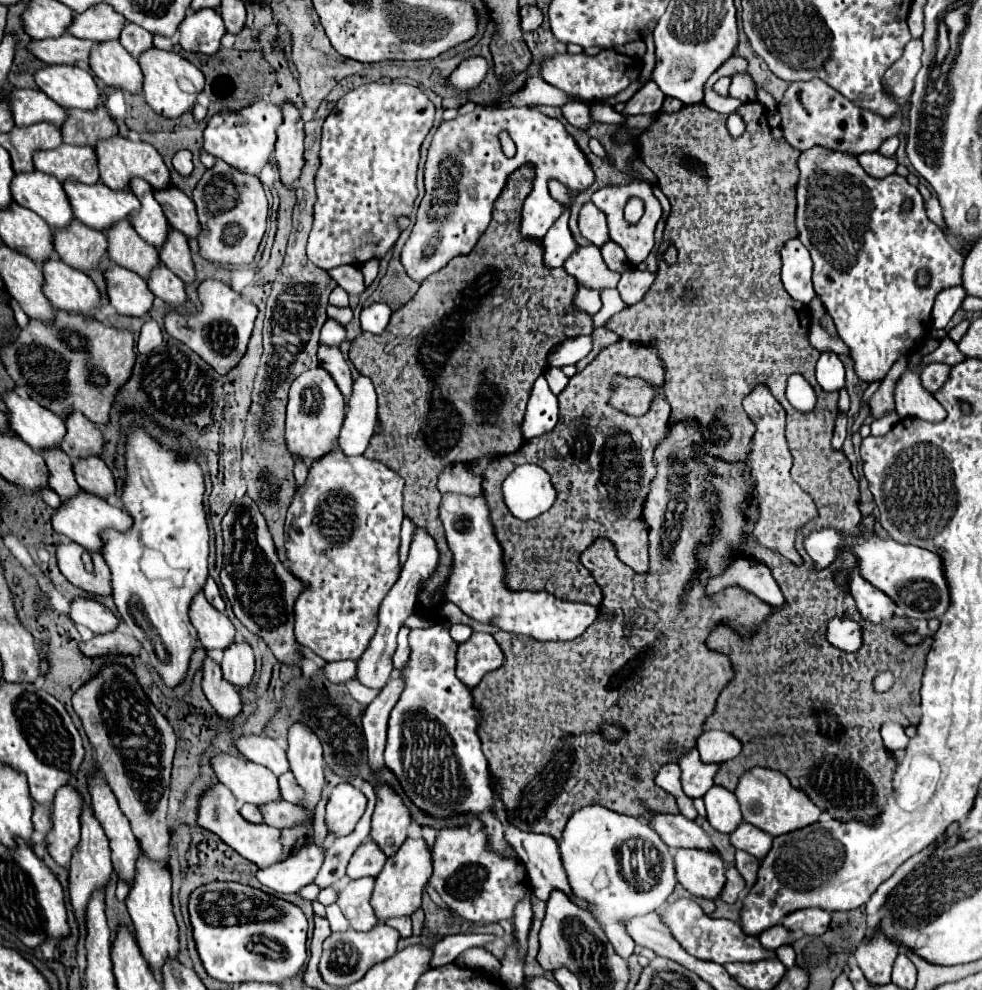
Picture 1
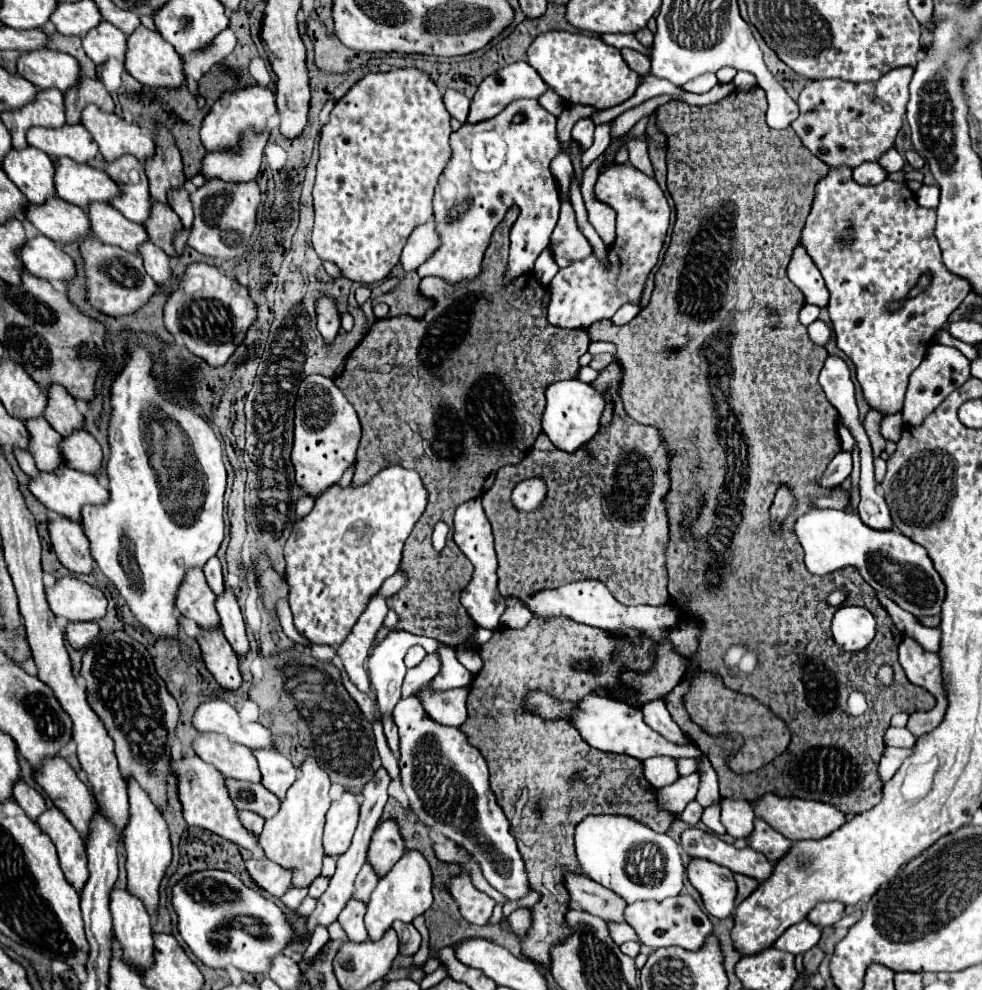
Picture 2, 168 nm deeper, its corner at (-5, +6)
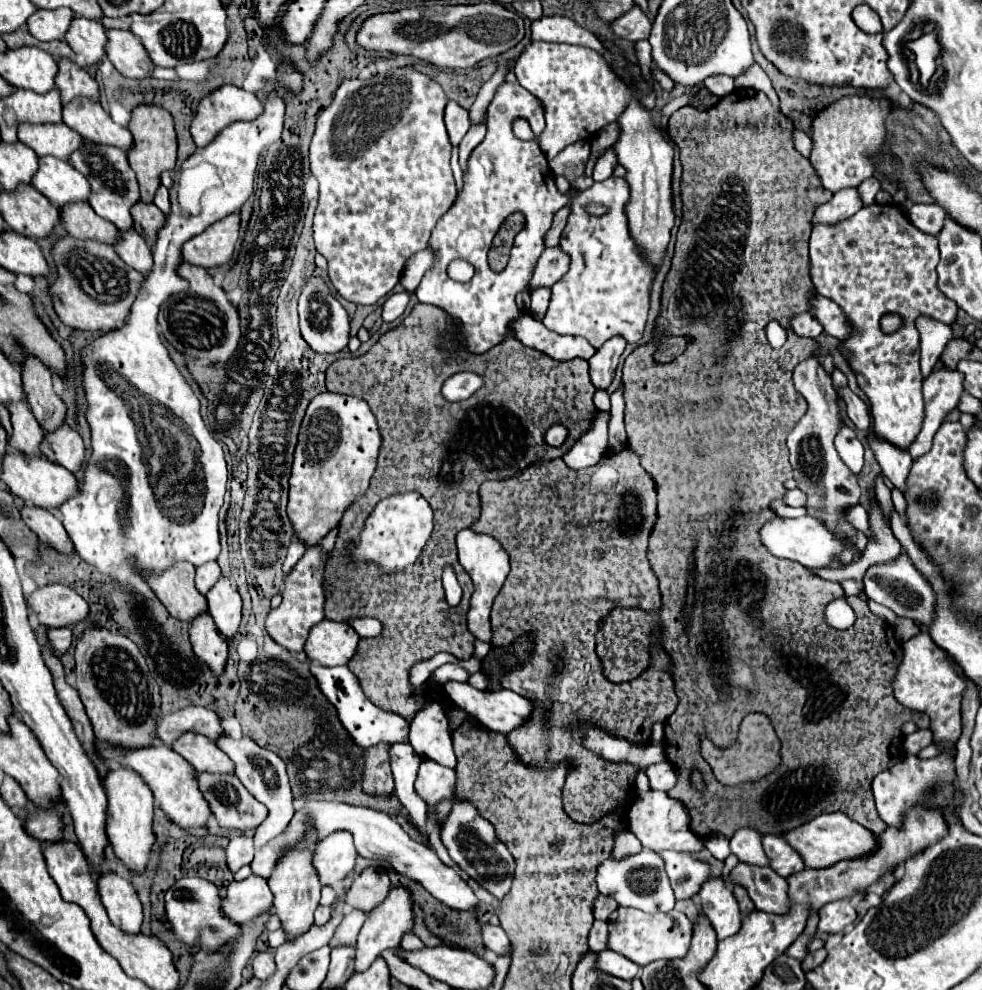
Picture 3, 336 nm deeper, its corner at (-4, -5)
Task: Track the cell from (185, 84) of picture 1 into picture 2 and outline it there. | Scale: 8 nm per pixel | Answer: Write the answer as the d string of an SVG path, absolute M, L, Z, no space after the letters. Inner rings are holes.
M144 26L136 28L126 38L124 66L130 76L134 76L138 82L146 86L180 86L184 82L184 68L182 68L182 60L176 54L176 50L166 40L162 40L158 32L148 30Z

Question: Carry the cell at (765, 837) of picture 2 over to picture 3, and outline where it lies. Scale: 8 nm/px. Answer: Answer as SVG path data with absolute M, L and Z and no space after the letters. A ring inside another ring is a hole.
M763 835L763 849L765 855L769 857L771 869L777 871L781 877L805 869L799 853L789 843L785 843L785 839L779 835Z

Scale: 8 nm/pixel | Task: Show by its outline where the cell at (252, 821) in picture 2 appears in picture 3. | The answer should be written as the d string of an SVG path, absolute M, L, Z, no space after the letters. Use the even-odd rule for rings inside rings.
M241 833L241 835L233 837L229 847L227 847L227 865L235 873L243 865L249 865L249 861L253 861L253 855L255 855L253 835L251 833Z

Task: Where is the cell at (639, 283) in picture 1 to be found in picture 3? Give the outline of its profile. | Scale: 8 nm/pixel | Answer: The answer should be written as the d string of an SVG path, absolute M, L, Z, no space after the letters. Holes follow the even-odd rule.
M615 335L613 339L605 341L601 349L597 349L597 353L589 359L589 375L591 375L591 383L599 389L607 389L607 385L611 383L613 375L615 375L615 367L619 361L619 355L623 353L627 341L621 335Z

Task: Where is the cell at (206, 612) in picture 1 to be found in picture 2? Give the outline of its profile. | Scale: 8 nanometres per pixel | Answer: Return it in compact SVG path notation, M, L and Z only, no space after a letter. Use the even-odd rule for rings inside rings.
M188 568L182 584L178 586L176 608L182 616L194 620L200 628L216 628L220 626L220 618L216 612L216 594L204 580L200 568Z

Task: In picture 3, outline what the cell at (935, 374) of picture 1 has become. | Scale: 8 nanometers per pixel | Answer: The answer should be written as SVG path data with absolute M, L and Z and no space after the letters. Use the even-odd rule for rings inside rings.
M933 369L929 377L923 379L923 403L925 417L921 423L921 431L915 441L909 445L909 453L913 459L925 455L929 451L933 435L937 433L943 419L957 407L963 395L963 375L955 369Z

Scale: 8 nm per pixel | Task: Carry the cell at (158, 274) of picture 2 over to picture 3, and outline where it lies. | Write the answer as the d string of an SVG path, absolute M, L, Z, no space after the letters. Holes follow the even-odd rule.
M133 229L121 231L121 243L115 245L115 251L129 267L139 271L141 275L149 275L149 271L153 269L153 253L147 247L145 239L141 239L141 235L137 235Z

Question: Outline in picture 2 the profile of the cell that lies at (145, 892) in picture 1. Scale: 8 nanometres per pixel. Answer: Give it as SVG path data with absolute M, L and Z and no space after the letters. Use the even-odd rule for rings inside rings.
M128 778L126 786L128 786L128 804L130 804L130 818L124 828L128 888L132 894L136 894L144 902L150 914L156 914L158 912L158 886L172 860L170 834L168 834L168 826L160 810L156 808L156 804L152 804L146 790L142 790L134 778Z

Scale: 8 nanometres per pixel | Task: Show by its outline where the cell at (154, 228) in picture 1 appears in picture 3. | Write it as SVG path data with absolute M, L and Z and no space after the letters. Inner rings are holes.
M85 139L85 147L81 151L73 153L71 165L89 179L91 191L93 191L93 197L89 197L89 205L95 209L95 213L101 215L103 219L115 223L121 231L131 229L133 227L131 207L139 201L139 183L135 179L133 169L129 167L127 155L123 151L117 151L115 147L97 145L97 143Z

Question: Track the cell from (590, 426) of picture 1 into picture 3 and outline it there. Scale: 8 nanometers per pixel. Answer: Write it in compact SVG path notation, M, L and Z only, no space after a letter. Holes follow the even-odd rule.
M625 445L619 453L611 453L609 451L601 457L601 461L589 469L581 469L581 471L573 471L569 469L561 459L551 459L551 461L541 461L541 463L535 463L527 469L523 469L517 477L511 477L511 479L505 479L505 481L485 481L481 485L481 517L471 525L471 529L475 533L487 533L491 537L495 537L501 547L507 551L509 559L511 559L511 571L499 591L499 595L495 597L495 603L493 603L493 611L491 611L491 625L493 625L493 645L495 647L505 647L509 643L513 643L519 635L523 635L525 631L531 631L535 629L535 651L533 651L533 659L529 659L529 663L523 663L523 665L513 665L509 663L507 667L507 675L505 675L505 683L503 687L505 689L511 689L519 695L525 695L529 699L533 699L537 703L537 709L531 717L531 723L509 733L507 739L511 743L511 747L517 751L517 755L523 759L523 763L533 763L533 765L553 765L553 763L559 763L561 759L569 759L571 761L571 767L569 767L569 775L567 775L567 781L565 781L565 787L563 787L563 809L565 813L577 821L577 823L593 823L597 819L601 819L601 815L607 815L609 811L613 811L613 807L617 807L617 803L621 803L625 799L625 793L627 789L635 783L635 775L637 775L637 767L627 767L627 763L609 763L605 759L601 759L599 755L593 755L589 751L583 751L583 747L579 745L579 739L567 731L563 731L561 727L565 723L569 723L571 719L587 719L587 721L593 721L601 727L605 727L607 731L613 731L613 735L625 735L629 739L633 739L635 743L647 743L649 741L649 735L651 735L651 725L655 721L665 721L677 707L677 695L675 695L675 681L673 681L673 659L671 655L665 651L663 645L653 645L651 651L651 665L647 671L643 671L637 679L633 681L627 681L627 683L611 683L605 675L603 675L603 663L601 659L597 657L597 651L595 651L595 635L599 631L599 625L609 617L609 613L615 609L615 607L643 607L643 611L651 613L651 615L657 615L661 613L661 605L663 605L663 599L661 599L661 593L659 593L659 583L657 583L657 577L649 565L649 559L647 559L647 541L649 541L649 535L651 535L651 529L655 525L655 519L657 519L657 493L655 493L655 481L653 477L643 469L641 465L641 457L629 447ZM599 473L597 477L597 489L591 489L591 479L593 475Z

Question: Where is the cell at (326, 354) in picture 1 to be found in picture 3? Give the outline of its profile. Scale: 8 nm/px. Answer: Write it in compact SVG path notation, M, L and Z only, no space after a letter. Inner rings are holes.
M309 277L301 297L299 297L299 321L301 335L309 343L311 349L319 353L335 353L343 351L349 341L349 317L343 305L329 293L327 283L321 277Z

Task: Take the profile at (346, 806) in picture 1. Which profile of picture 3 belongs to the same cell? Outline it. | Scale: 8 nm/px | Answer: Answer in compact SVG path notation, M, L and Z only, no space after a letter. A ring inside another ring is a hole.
M335 831L327 835L315 851L313 865L319 873L323 885L335 885L345 879L345 875L355 867L355 845L349 831Z

